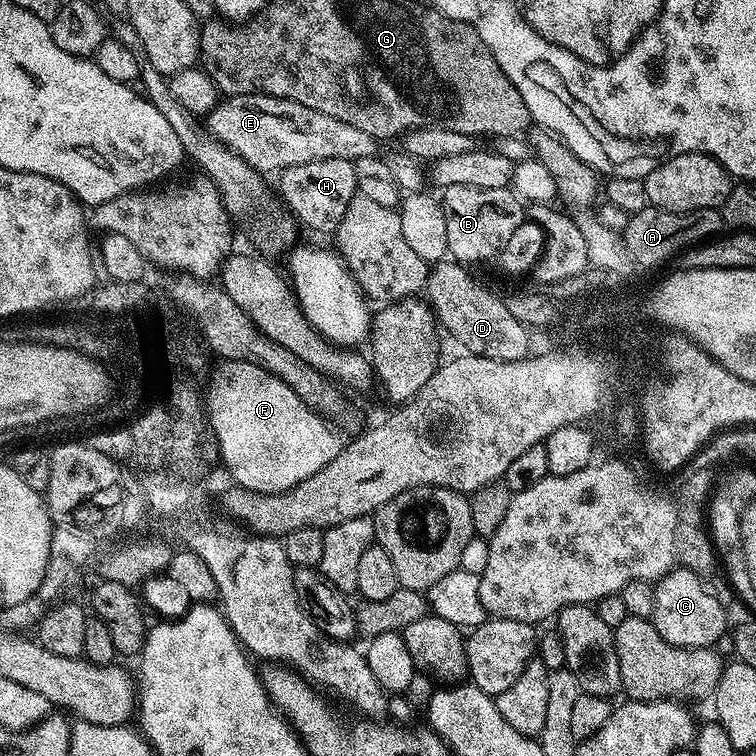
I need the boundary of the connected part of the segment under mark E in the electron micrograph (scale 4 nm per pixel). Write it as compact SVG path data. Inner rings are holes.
M262 93L221 99L207 113L206 120L207 135L238 154L260 174L276 174L290 166L302 166L330 158L355 162L362 158L380 156L382 152L381 141L356 126L322 114L319 110L312 110L309 106L299 105L298 102L264 96Z

